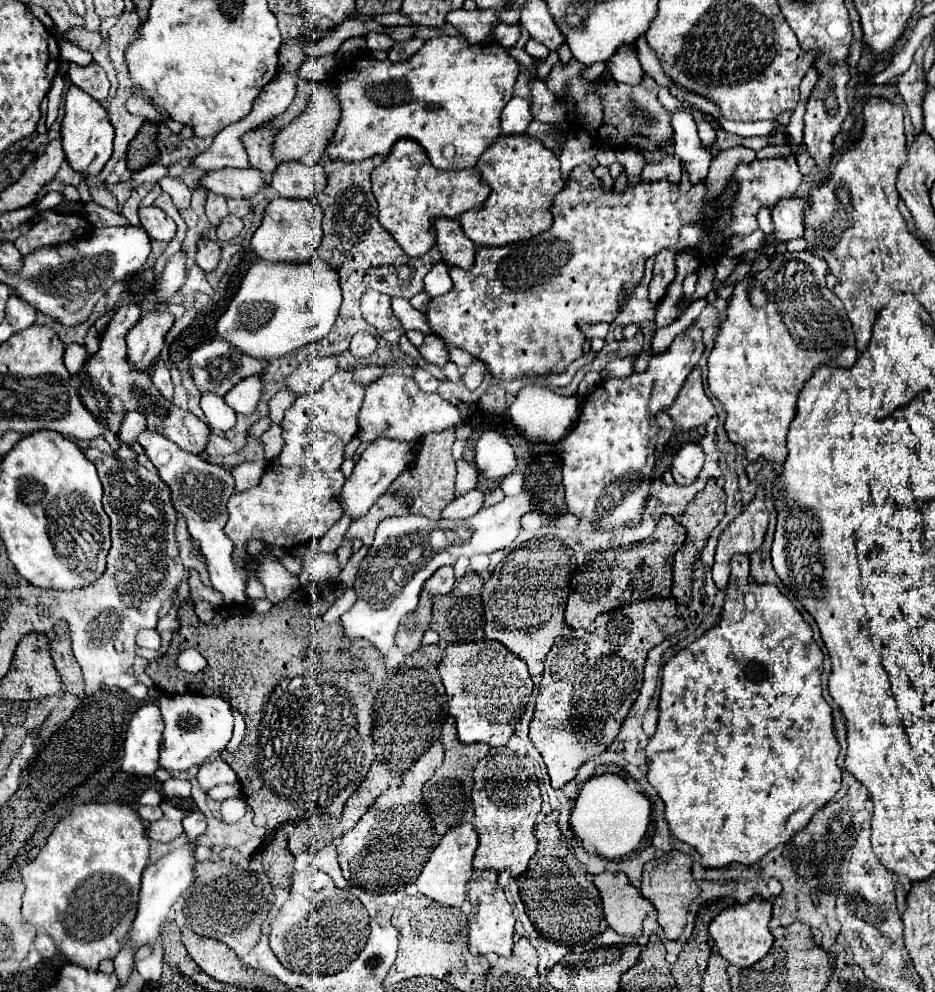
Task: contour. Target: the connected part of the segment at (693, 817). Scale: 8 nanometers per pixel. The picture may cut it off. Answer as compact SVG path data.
M735 582L737 588L727 588L725 606L717 626L707 630L689 648L673 656L663 668L661 700L659 700L659 724L657 732L651 736L647 746L649 760L649 784L659 792L665 802L665 820L671 832L685 844L693 846L701 854L701 864L705 868L723 868L729 864L751 866L761 860L769 850L791 840L793 834L803 830L811 816L831 800L841 786L841 770L837 766L839 744L833 730L831 706L821 696L821 674L823 674L823 652L811 636L811 626L803 620L801 612L793 602L779 592L773 584L753 584Z

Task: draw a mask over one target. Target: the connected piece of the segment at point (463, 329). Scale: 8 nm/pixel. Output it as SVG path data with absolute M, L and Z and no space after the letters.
M789 156L789 158L771 158L771 160L753 160L751 164L739 164L733 172L733 182L737 182L737 208L731 206L731 220L725 224L725 228L719 226L719 218L723 216L721 212L721 204L719 204L719 196L709 196L707 194L707 188L705 188L705 182L699 182L695 186L691 186L689 192L679 192L679 184L675 182L669 182L669 180L655 180L655 182L647 182L643 178L639 178L637 182L627 182L627 188L623 192L617 192L617 190L603 190L603 182L599 178L595 178L593 170L589 164L581 164L581 166L575 166L573 172L569 174L569 180L565 184L565 188L555 196L555 204L553 204L553 212L555 212L555 220L553 220L553 226L549 230L545 230L543 234L527 240L527 242L515 242L515 244L507 244L507 246L499 246L499 248L489 248L489 246L483 246L483 248L477 248L477 260L475 260L475 266L471 270L463 270L461 268L450 268L450 277L453 282L453 290L449 294L443 294L439 298L433 298L427 306L427 322L429 326L435 330L437 336L441 336L447 344L453 344L457 348L463 348L467 350L471 356L479 358L481 362L485 362L487 370L493 374L493 378L497 380L513 380L513 378L521 378L521 376L543 376L543 374L561 374L571 362L575 362L579 356L583 356L583 342L585 342L585 334L581 330L583 324L599 324L599 322L607 322L607 324L613 324L617 314L619 314L619 300L621 298L631 298L637 282L643 278L643 272L645 272L645 262L647 258L651 256L657 256L663 248L669 248L671 252L679 252L679 232L683 226L691 224L691 226L697 226L701 228L707 236L715 236L715 234L721 234L725 236L725 242L699 242L695 244L695 254L697 258L703 262L703 266L707 264L715 264L719 260L719 256L723 254L723 250L727 248L729 240L733 236L749 236L751 232L755 232L759 228L757 224L757 212L761 206L767 206L767 208L773 208L781 198L793 198L795 196L795 190L799 188L801 184L801 174L799 174L799 166L797 166L797 160L795 156Z

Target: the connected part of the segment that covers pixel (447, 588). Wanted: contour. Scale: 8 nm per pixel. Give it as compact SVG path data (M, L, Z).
M443 566L443 568L439 568L439 570L425 582L425 590L427 590L431 596L447 594L447 592L451 592L453 584L455 584L453 568L451 568L451 566Z

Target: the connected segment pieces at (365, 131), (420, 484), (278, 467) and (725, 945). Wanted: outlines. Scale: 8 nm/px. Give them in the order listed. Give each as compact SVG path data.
M439 36L427 40L415 56L397 64L359 56L333 84L333 92L341 102L341 118L335 136L327 146L327 154L335 160L361 162L375 154L387 156L399 138L411 138L425 148L431 164L439 170L475 168L487 146L501 136L501 112L513 96L517 74L519 62L505 48L493 42L467 46L461 36Z
M447 428L443 432L437 432L437 434L427 434L427 438L423 438L421 442L421 448L419 448L419 454L417 454L417 460L413 466L409 466L391 486L385 494L381 494L381 498L375 502L375 506L371 506L371 510L363 516L363 518L357 518L351 528L347 530L347 538L355 540L355 538L361 538L365 544L371 544L371 538L375 536L375 530L379 526L379 522L387 516L405 516L405 514L419 514L419 516L425 516L425 518L431 518L431 520L439 520L441 518L441 512L443 508L455 500L455 460L451 456L451 446L455 442L455 428Z
M337 370L317 392L311 392L307 396L299 396L293 406L285 412L285 418L281 422L283 428L283 440L285 446L281 454L269 462L261 482L247 490L233 494L229 498L229 520L225 526L225 532L235 542L235 554L245 554L245 542L255 538L265 542L267 546L297 546L305 542L321 540L327 530L343 516L343 504L339 504L339 494L345 484L345 476L341 472L341 462L345 454L345 446L353 440L357 434L357 414L363 402L363 386L351 382L349 370Z
M755 896L749 904L737 904L727 910L723 910L709 926L709 934L715 940L715 946L719 948L719 954L741 968L747 968L761 960L773 946L773 934L769 932L769 920L771 920L771 900L765 900L761 896Z

